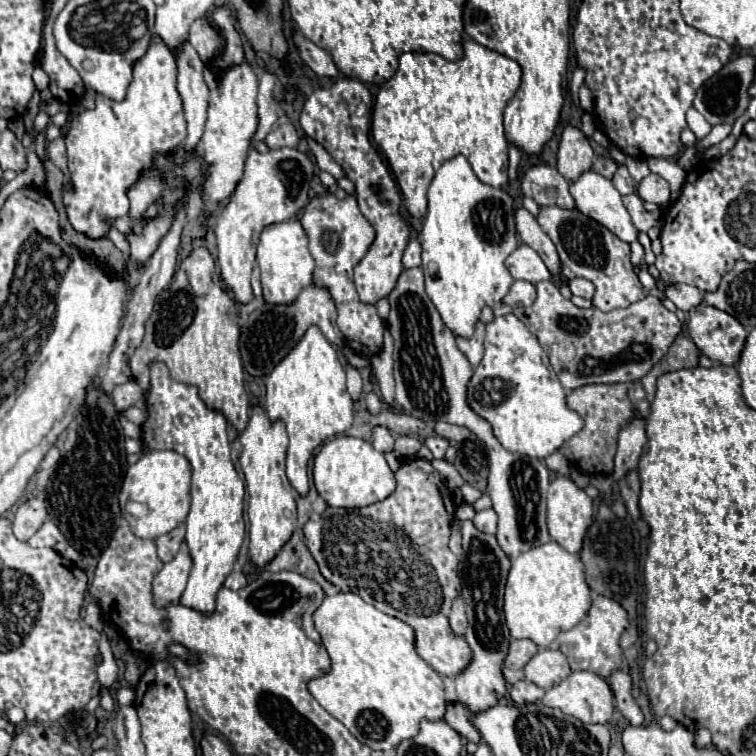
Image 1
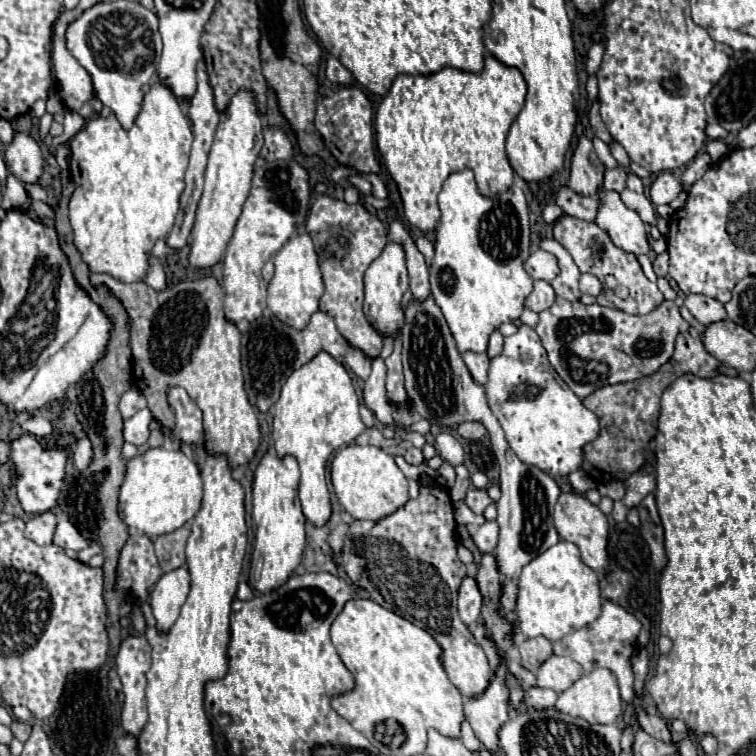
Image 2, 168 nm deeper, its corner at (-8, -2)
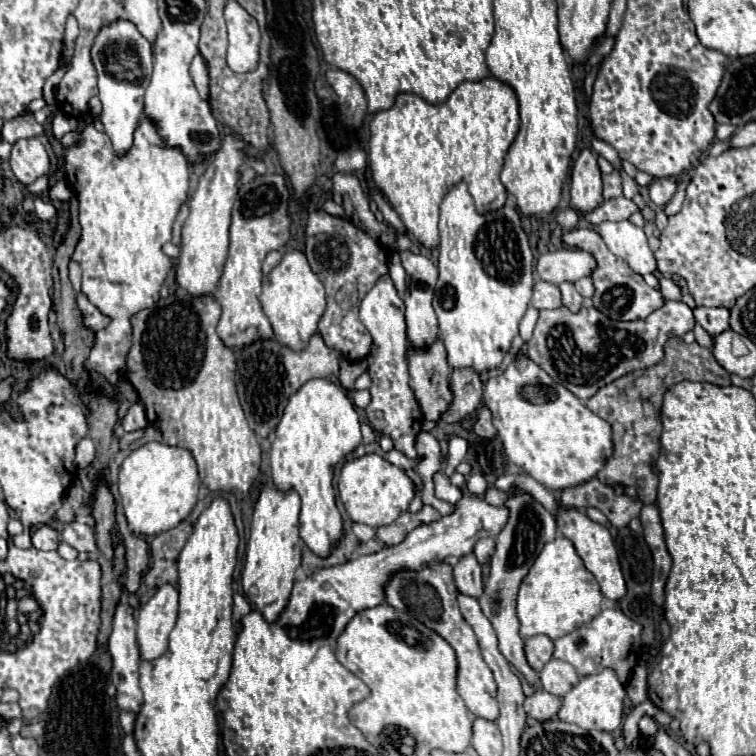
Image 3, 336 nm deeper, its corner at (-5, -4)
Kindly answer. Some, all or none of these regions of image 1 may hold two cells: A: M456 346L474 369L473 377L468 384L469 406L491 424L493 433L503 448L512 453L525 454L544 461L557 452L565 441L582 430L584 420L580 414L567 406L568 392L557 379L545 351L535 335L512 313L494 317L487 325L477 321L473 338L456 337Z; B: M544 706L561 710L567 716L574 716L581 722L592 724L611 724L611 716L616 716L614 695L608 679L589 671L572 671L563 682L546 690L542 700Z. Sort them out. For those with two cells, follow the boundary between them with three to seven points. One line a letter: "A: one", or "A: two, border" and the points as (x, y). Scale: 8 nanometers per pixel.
A: two, border (486, 325), (483, 339), (483, 355), (478, 364), (473, 368)
B: one

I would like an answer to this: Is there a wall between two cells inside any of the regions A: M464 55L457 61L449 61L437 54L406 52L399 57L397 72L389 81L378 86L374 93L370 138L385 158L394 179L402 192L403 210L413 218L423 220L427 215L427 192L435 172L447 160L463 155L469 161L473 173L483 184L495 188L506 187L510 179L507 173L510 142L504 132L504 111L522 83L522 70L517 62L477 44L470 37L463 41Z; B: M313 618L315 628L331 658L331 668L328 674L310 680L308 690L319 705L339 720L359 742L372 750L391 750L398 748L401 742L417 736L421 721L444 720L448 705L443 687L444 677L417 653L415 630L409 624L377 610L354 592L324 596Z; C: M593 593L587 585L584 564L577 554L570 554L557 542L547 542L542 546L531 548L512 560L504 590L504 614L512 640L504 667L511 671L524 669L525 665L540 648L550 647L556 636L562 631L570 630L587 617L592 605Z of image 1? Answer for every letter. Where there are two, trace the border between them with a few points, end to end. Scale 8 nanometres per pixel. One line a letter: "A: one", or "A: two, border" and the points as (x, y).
A: one
B: one
C: two, border (512, 639), (532, 639), (540, 647)

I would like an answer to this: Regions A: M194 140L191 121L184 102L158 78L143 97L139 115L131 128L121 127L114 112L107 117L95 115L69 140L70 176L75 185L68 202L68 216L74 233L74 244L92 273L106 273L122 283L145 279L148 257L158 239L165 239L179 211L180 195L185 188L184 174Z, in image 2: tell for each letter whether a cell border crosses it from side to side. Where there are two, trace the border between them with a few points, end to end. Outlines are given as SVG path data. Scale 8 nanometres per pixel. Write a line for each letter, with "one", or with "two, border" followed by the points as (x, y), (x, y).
A: one

